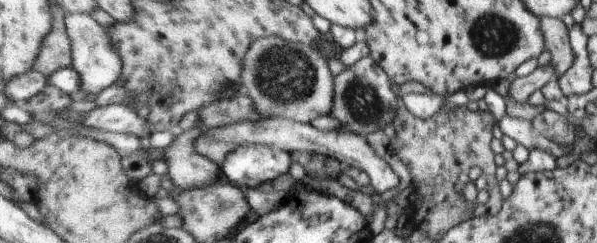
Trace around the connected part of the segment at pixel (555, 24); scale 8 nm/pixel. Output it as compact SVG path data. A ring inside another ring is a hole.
M538 16L538 20L540 20L540 30L544 34L544 48L552 55L554 76L558 79L574 64L574 50L570 46L568 28L560 18Z

